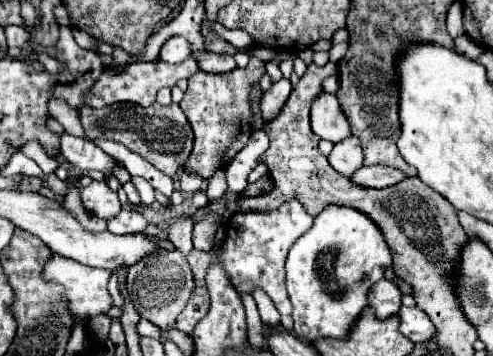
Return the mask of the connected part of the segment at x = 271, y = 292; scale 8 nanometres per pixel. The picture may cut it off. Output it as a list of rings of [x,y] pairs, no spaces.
[[[297,199],[283,203],[277,211],[237,213],[237,227],[231,221],[225,225],[225,239],[219,249],[219,259],[231,287],[239,295],[263,289],[281,313],[281,325],[287,331],[293,331],[293,319],[291,301],[285,289],[285,259],[287,251],[291,249],[291,243],[295,243],[299,235],[309,231],[311,223],[313,217],[303,209],[303,205]]]

